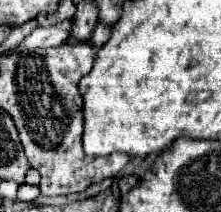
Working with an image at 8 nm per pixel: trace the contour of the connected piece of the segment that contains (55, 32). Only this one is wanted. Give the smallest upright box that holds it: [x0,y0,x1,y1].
[20,20,72,50]

